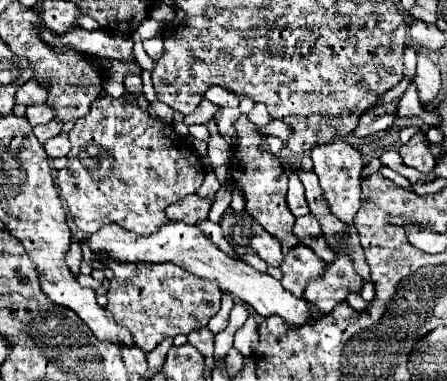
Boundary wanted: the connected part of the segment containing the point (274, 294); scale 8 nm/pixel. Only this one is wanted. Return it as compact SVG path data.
M171 221L171 223L163 225L157 233L143 237L143 235L137 235L133 231L127 231L127 229L111 223L111 225L103 225L97 233L93 233L89 237L87 245L91 247L91 251L107 251L111 257L115 257L119 261L129 261L129 263L139 263L139 261L167 263L169 261L169 263L175 263L197 277L217 281L219 289L223 293L233 295L235 299L239 299L243 303L249 303L261 317L263 315L279 315L297 327L301 327L301 325L305 325L305 321L309 321L309 303L305 299L293 297L271 275L259 273L253 267L225 255L195 225L185 225L183 221Z

